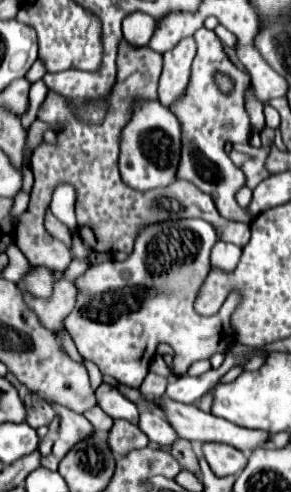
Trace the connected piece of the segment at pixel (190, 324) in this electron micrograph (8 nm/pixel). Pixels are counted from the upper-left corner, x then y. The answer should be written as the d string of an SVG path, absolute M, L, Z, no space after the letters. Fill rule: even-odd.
M201 218L169 220L143 228L135 240L133 254L125 262L89 266L75 280L79 292L77 302L65 318L65 328L79 354L95 362L101 374L139 388L159 342L167 342L173 348L181 374L195 360L207 360L215 352L227 352L233 344L229 342L233 340L229 322L223 322L219 314L201 316L193 308L195 296L209 274L209 252L217 240L215 226Z

